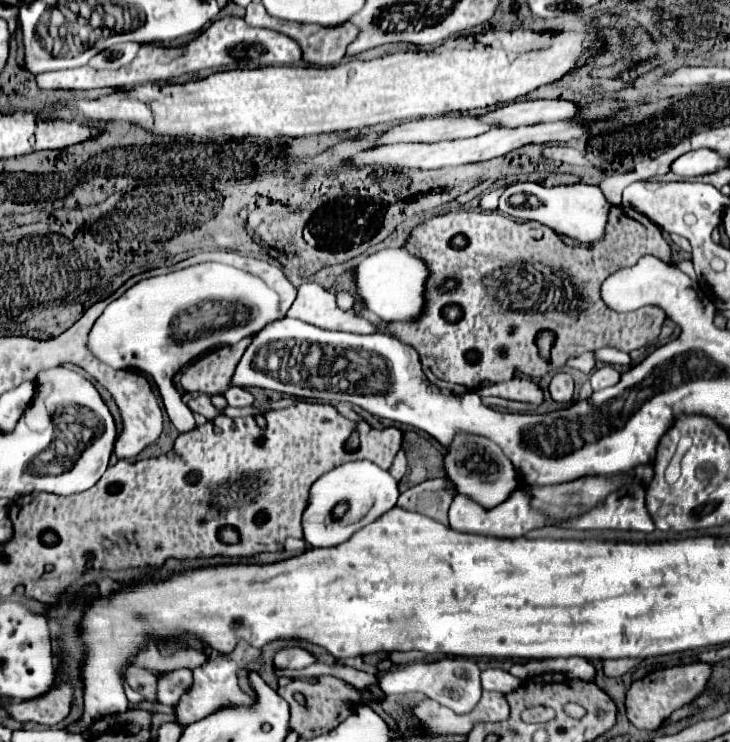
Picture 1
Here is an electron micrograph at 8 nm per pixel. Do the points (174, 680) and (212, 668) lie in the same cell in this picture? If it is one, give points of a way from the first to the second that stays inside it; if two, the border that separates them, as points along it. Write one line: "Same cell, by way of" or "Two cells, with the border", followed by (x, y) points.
Two cells, with the border (175, 706), (177, 706), (180, 703), (181, 697), (192, 687), (194, 679), (193, 670)

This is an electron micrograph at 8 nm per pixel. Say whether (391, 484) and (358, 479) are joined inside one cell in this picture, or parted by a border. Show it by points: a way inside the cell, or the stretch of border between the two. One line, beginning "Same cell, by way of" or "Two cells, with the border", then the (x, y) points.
Same cell, by way of (375, 479)

